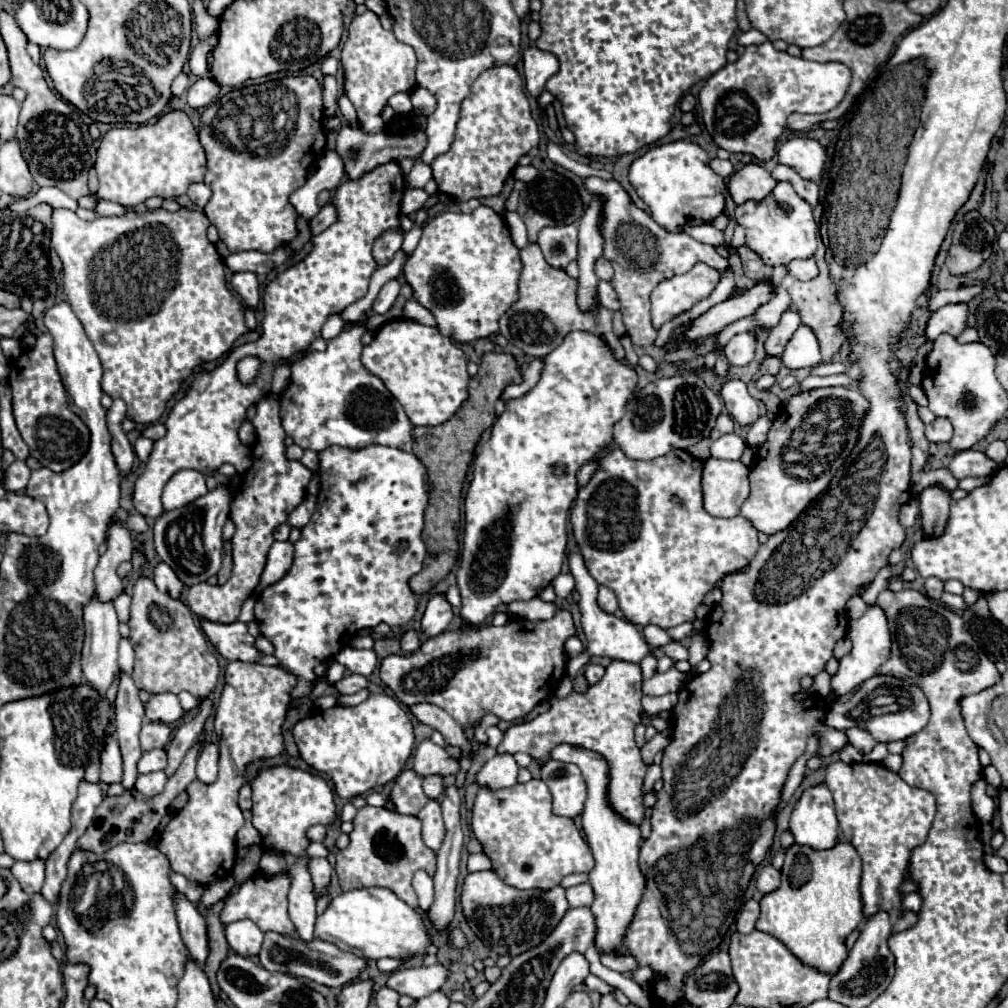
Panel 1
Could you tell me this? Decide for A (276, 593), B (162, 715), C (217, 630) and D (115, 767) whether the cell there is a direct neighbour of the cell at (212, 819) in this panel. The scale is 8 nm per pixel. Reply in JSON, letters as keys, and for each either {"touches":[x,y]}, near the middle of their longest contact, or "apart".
{"A":{"touches":[292,675]},"B":"apart","C":{"touches":[241,661]},"D":"apart"}

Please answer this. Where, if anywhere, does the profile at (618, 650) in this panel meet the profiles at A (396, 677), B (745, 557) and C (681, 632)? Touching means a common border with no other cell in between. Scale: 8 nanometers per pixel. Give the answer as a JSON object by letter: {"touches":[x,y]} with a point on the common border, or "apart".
{"A":{"touches":[573,579]},"B":{"touches":[588,569]},"C":"apart"}

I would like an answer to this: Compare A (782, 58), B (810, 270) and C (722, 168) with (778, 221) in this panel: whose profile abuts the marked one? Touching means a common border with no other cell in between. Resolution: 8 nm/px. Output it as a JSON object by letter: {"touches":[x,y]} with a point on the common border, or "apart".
{"A":"apart","B":{"touches":[799,259]},"C":"apart"}

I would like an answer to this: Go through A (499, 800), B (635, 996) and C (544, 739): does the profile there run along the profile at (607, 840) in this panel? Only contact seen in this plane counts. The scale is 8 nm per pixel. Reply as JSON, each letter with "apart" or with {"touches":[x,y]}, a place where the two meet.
{"A":{"touches":[592,855]},"B":{"touches":[597,947]},"C":{"touches":[609,776]}}

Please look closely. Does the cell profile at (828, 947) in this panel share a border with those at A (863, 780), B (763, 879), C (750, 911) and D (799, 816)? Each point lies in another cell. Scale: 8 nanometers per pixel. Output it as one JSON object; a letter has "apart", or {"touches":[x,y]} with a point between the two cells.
{"A":{"touches":[861,873]},"B":{"touches":[778,886]},"C":{"touches":[758,916]},"D":{"touches":[815,849]}}

